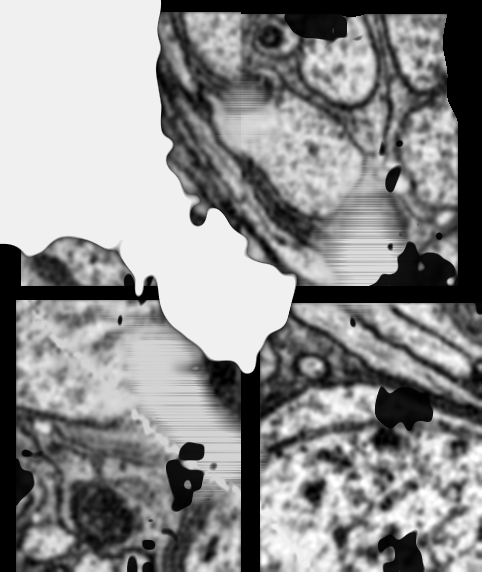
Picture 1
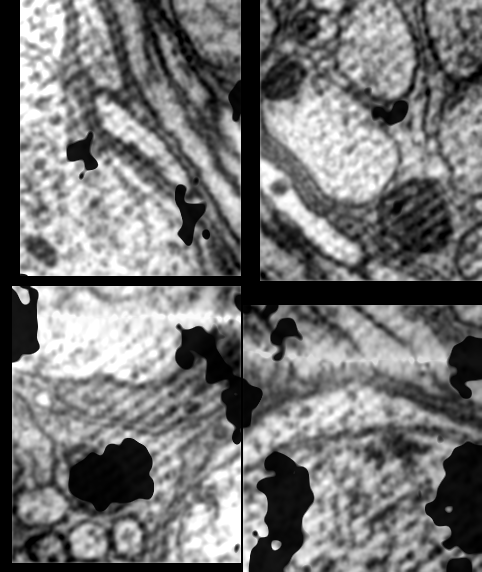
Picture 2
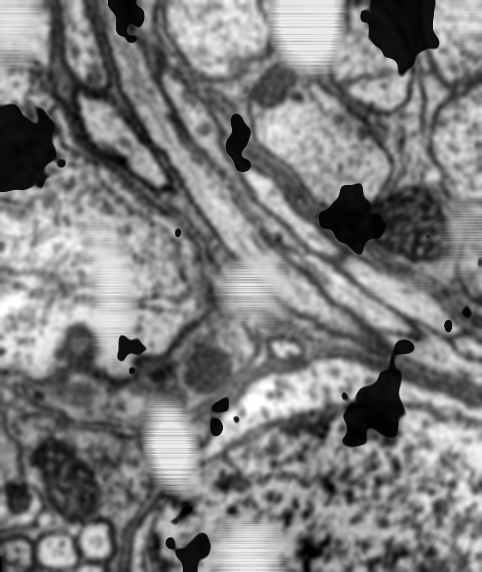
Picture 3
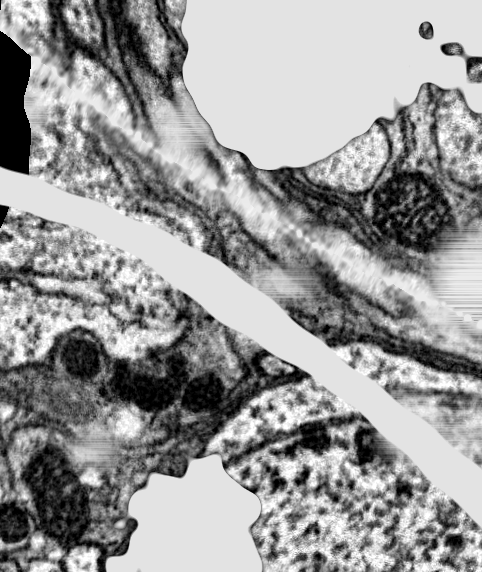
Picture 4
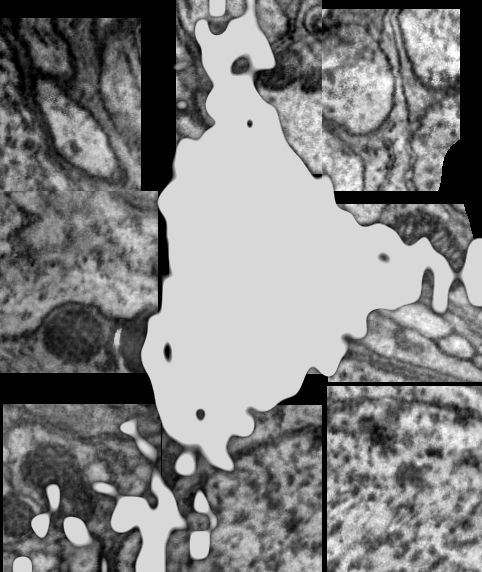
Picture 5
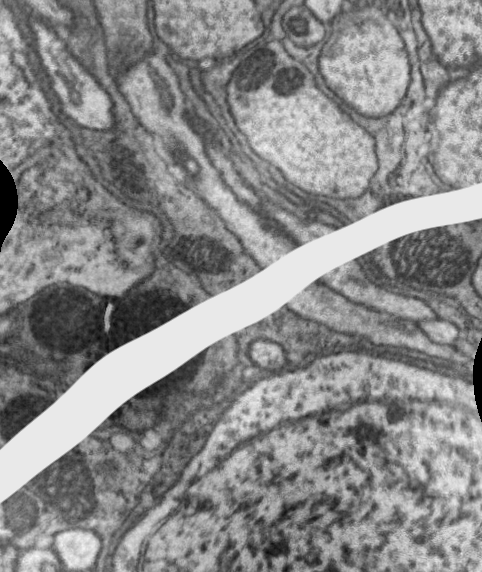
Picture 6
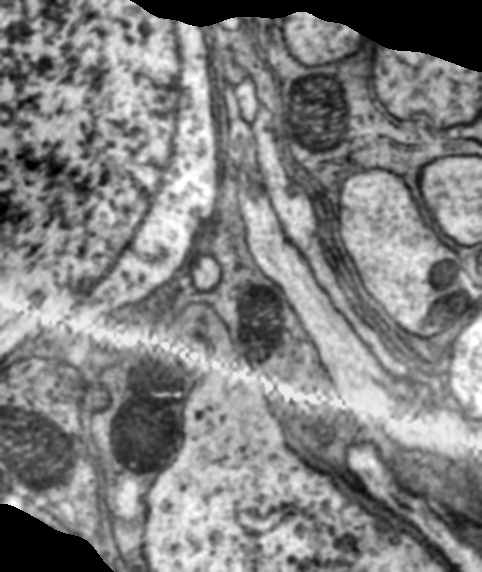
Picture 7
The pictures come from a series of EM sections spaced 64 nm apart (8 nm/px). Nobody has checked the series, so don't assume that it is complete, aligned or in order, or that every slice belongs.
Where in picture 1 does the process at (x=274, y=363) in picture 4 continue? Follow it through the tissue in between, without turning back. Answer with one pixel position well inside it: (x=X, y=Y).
(x=313, y=368)

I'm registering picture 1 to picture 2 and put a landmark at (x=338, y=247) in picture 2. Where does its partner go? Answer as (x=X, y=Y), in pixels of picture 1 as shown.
(x=301, y=259)

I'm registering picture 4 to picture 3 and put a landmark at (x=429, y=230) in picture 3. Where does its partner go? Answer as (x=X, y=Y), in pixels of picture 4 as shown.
(x=428, y=213)

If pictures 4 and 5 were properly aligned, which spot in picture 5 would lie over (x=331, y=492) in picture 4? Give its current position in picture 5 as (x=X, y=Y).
(x=333, y=482)

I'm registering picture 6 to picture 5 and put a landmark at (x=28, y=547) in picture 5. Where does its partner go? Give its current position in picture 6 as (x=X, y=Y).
(x=34, y=541)

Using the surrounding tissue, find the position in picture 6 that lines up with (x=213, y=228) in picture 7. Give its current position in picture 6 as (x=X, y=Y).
(x=302, y=349)

